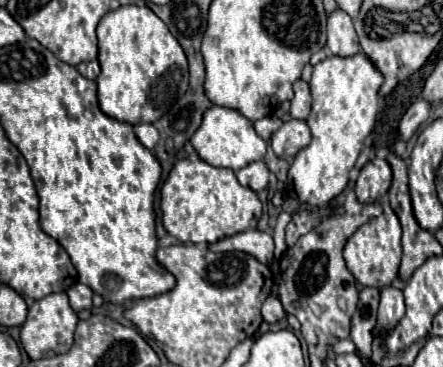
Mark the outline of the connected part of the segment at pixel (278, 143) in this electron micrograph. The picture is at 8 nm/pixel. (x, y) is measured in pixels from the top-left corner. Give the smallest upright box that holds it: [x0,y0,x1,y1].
[272,119,310,159]

